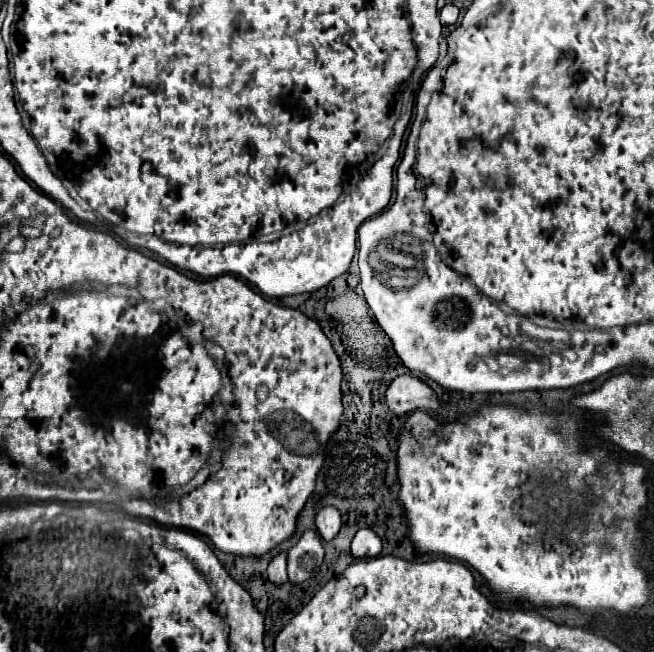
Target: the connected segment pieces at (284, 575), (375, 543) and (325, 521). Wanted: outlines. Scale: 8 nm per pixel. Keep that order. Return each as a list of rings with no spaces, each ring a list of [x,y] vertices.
[[[286,553],[276,555],[268,565],[268,577],[274,585],[288,583],[288,571],[286,571]]]
[[[360,529],[352,539],[350,551],[352,551],[352,555],[356,559],[360,559],[360,557],[376,557],[382,551],[380,537],[372,529]]]
[[[324,507],[316,515],[316,529],[324,541],[332,541],[340,531],[340,511],[334,507]]]

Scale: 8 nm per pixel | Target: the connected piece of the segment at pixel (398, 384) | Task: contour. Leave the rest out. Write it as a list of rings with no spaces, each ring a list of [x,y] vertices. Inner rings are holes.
[[[414,375],[396,377],[386,391],[386,403],[396,417],[406,417],[416,409],[428,413],[440,411],[438,397],[432,387]]]

